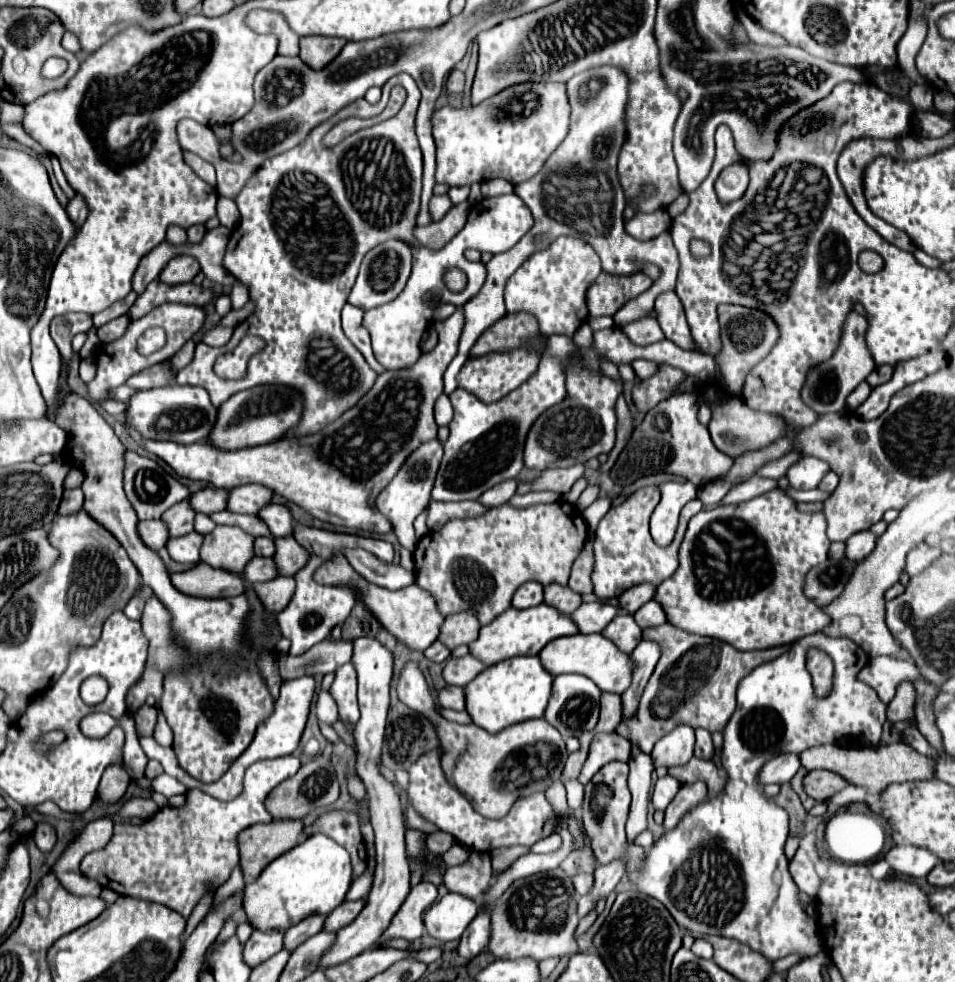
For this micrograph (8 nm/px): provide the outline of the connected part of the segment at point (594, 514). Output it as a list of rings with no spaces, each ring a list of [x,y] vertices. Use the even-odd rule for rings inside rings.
[[[605,497],[605,499],[593,501],[593,503],[583,511],[583,517],[585,517],[585,521],[587,521],[587,527],[589,527],[591,535],[593,535],[595,529],[597,529],[597,521],[603,519],[603,515],[609,511],[609,507],[611,507],[611,499]]]

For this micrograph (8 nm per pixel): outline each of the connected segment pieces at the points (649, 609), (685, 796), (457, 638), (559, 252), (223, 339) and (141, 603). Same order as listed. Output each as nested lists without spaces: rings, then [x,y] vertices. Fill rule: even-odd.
[[[649,601],[645,603],[635,615],[633,615],[635,623],[641,627],[641,629],[649,629],[649,627],[657,627],[657,625],[663,625],[667,623],[667,617],[661,609],[661,605],[657,601]]]
[[[699,781],[693,785],[685,785],[679,789],[679,793],[675,795],[675,799],[669,803],[669,807],[665,809],[665,829],[673,829],[677,827],[677,823],[693,809],[697,807],[703,799],[707,797],[707,783]]]
[[[457,613],[457,615],[445,617],[437,639],[445,647],[455,649],[457,645],[471,643],[477,635],[479,635],[479,621],[475,621],[475,617],[471,617],[471,613]]]
[[[559,237],[549,249],[533,253],[507,281],[505,287],[505,305],[507,311],[527,311],[537,317],[539,329],[545,337],[551,335],[567,335],[573,333],[587,321],[587,305],[585,293],[591,283],[601,273],[599,255],[577,237]],[[545,273],[551,273],[545,275]]]
[[[215,325],[211,327],[209,331],[203,333],[203,343],[205,345],[211,345],[211,347],[223,347],[229,339],[231,339],[231,333],[233,329],[231,327],[223,327],[223,325]]]
[[[137,595],[137,597],[133,597],[131,601],[129,601],[129,605],[125,607],[125,615],[129,617],[129,619],[135,619],[135,621],[139,621],[141,619],[141,613],[143,613],[143,607],[145,607],[145,597],[141,595]]]

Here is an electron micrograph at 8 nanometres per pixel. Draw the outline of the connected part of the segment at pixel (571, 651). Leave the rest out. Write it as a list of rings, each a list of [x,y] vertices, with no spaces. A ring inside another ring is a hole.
[[[593,633],[593,635],[569,635],[569,637],[559,637],[555,641],[549,641],[541,653],[539,653],[541,665],[555,677],[561,673],[579,673],[589,677],[591,681],[595,681],[595,685],[599,685],[601,691],[609,691],[609,693],[623,693],[629,685],[631,685],[631,671],[633,671],[633,663],[629,659],[629,655],[621,653],[613,641],[605,639],[601,633]]]

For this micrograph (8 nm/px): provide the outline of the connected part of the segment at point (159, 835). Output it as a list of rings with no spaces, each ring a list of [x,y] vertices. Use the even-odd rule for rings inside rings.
[[[293,755],[257,761],[247,767],[243,793],[233,801],[217,801],[199,789],[189,789],[187,801],[181,807],[163,807],[141,825],[115,823],[113,837],[105,849],[97,849],[83,857],[79,869],[101,887],[109,887],[119,895],[163,903],[189,919],[195,905],[211,889],[223,885],[239,863],[239,831],[255,823],[273,821],[263,801],[271,789],[293,777],[297,769],[299,759]]]

